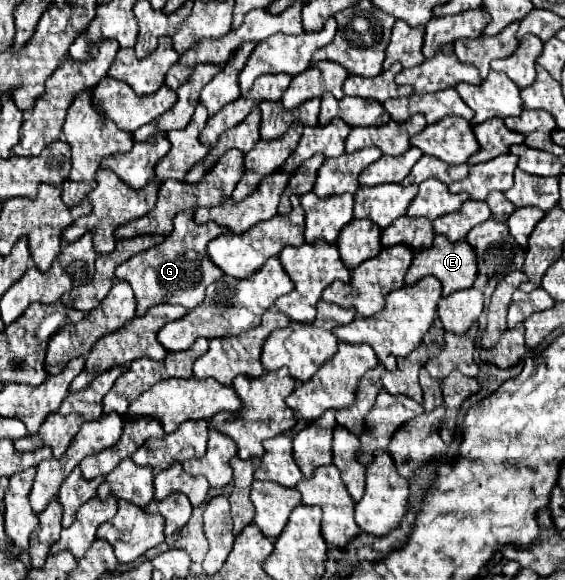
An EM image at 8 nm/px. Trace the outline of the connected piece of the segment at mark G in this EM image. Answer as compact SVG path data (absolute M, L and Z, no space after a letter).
M182 210L174 218L174 230L160 246L138 252L116 270L118 280L126 280L136 294L136 316L142 316L150 306L156 304L180 304L188 310L196 308L204 300L204 290L222 276L222 270L210 260L206 246L212 238L226 230L214 222L196 224L194 210Z

